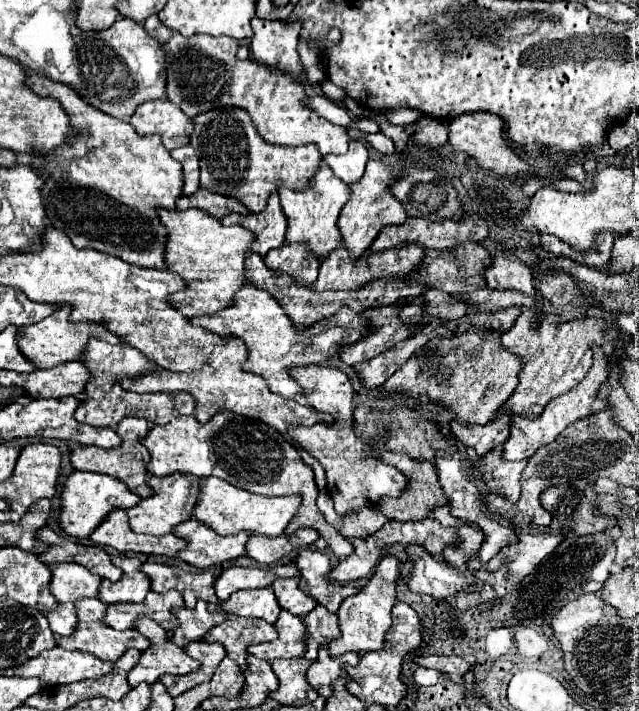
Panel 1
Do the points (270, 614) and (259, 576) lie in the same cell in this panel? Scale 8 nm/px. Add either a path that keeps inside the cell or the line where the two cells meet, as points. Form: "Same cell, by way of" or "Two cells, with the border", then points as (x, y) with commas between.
Two cells, with the border (219, 602), (226, 602), (232, 596), (232, 593), (235, 593), (236, 591), (271, 587)

